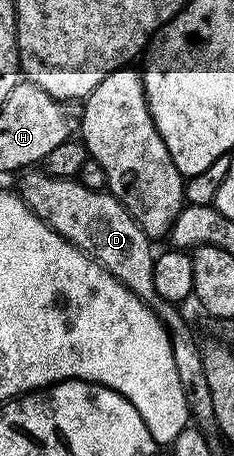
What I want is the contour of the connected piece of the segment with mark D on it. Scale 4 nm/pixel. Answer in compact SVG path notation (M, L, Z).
M28 171L18 186L20 197L62 239L77 245L82 252L93 257L114 279L118 279L134 296L142 298L158 315L168 330L170 347L174 351L174 363L178 371L178 383L182 383L182 395L188 404L191 420L197 426L208 427L214 422L214 406L210 400L210 386L206 384L206 367L202 367L201 346L173 302L162 299L154 289L153 242L138 227L138 223L126 211L120 200L107 191L86 187L79 179L58 179L43 171Z

